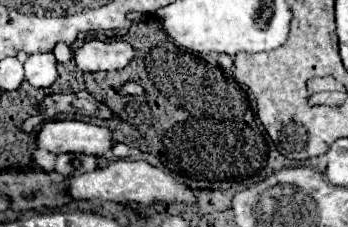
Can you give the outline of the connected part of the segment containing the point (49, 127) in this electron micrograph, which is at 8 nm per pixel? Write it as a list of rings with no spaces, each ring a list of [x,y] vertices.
[[[58,120],[46,122],[38,134],[38,148],[50,150],[54,154],[80,152],[88,156],[104,156],[112,150],[112,132],[104,126],[78,122],[78,120]]]

